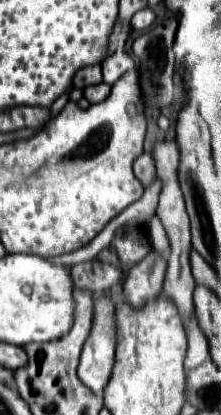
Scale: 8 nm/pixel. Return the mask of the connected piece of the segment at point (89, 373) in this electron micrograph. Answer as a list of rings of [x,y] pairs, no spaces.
[[[99,296],[95,300],[93,330],[83,346],[81,362],[77,370],[83,384],[97,394],[103,392],[113,366],[113,354],[115,354],[113,310],[115,310],[115,304],[109,298]]]

